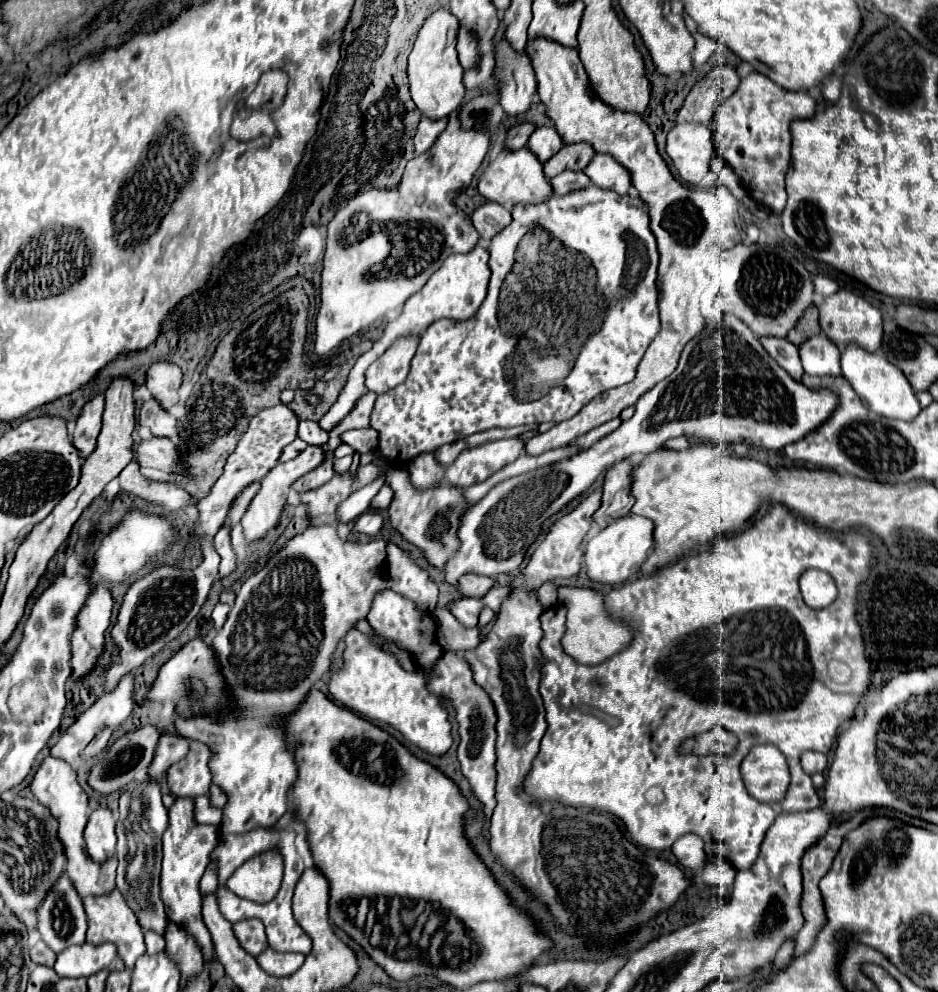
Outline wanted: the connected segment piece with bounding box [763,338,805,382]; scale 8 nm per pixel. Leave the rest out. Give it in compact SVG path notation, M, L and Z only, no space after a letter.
M763 338L763 346L769 352L769 356L795 380L801 382L803 378L803 368L801 368L801 358L799 350L795 344L791 344L787 338Z

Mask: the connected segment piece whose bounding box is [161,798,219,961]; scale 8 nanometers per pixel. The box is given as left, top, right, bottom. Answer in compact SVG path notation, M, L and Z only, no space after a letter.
M177 798L169 808L169 828L163 834L163 868L161 868L161 900L165 904L167 918L175 924L183 924L183 930L197 940L203 958L210 961L213 955L213 943L209 930L201 918L201 896L199 880L209 864L211 848L219 842L217 826L199 826L193 818L193 800Z

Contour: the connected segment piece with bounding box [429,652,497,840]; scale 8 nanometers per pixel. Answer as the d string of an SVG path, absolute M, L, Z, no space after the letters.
M445 652L443 660L439 660L435 674L429 682L429 690L451 700L453 706L457 708L457 722L459 722L459 762L461 762L461 772L471 784L473 794L479 798L479 802L485 806L483 808L483 838L489 840L489 820L495 808L495 708L489 700L489 696L473 682L473 672L467 666L465 658L457 652Z

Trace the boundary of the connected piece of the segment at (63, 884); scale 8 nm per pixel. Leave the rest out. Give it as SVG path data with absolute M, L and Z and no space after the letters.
M67 876L55 884L43 908L39 908L37 930L41 940L57 954L67 946L85 944L87 920L83 916L83 900Z

